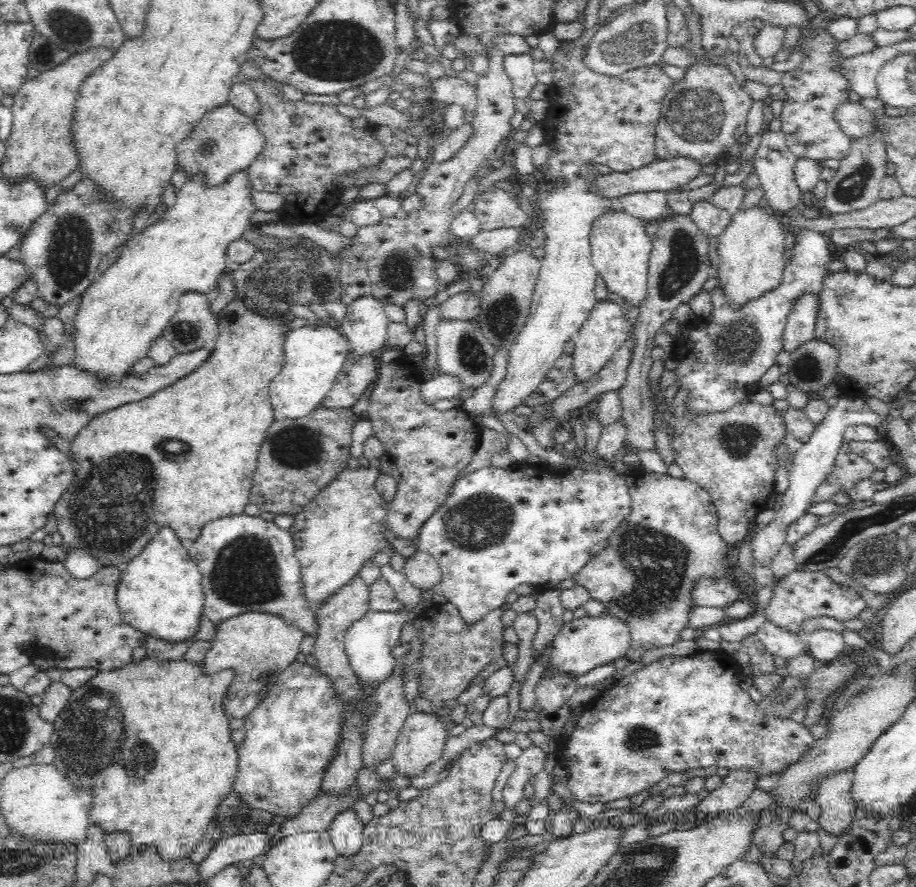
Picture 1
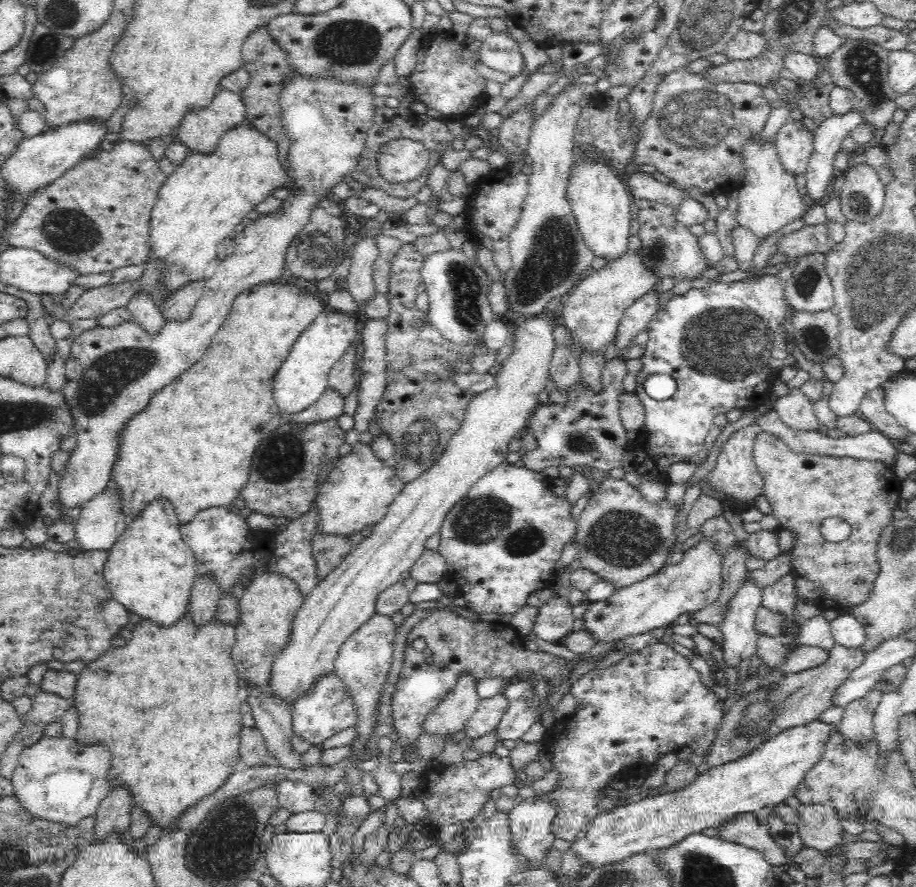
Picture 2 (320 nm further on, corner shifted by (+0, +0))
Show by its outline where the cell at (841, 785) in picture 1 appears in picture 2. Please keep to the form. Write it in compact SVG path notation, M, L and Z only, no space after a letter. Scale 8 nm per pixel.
M873 688L866 696L847 704L838 725L839 733L861 746L868 744L875 736L873 718L882 695Z

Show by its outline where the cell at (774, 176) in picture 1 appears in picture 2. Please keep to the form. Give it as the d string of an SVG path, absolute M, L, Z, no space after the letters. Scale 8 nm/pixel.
M790 119L774 139L775 153L783 167L795 175L804 174L814 152L813 133L803 126L800 119Z

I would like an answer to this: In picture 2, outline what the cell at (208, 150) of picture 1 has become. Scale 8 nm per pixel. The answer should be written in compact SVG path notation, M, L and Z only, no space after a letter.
M219 88L206 108L194 107L193 110L186 112L185 116L182 116L181 123L176 127L178 141L187 146L190 151L202 154L214 153L220 144L222 135L230 128L244 122L246 122L245 104L242 102L240 94Z

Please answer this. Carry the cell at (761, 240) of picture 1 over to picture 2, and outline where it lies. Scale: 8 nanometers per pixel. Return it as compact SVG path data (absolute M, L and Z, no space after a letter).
M755 135L745 141L745 181L739 188L738 209L735 212L740 227L746 227L755 238L766 239L768 234L780 230L788 222L801 217L808 204L802 199L793 172L787 171L775 153L775 139L763 140Z

